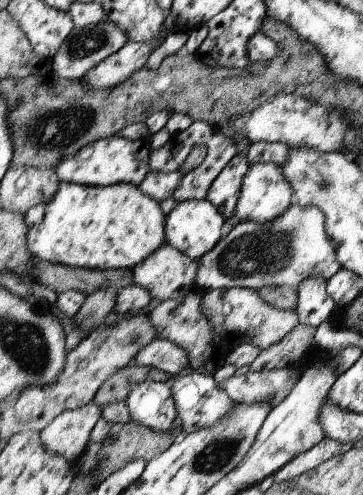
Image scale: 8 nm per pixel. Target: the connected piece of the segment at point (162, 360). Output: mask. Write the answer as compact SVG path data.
M157 337L135 354L134 361L136 365L155 367L173 376L186 367L187 356L182 347Z

